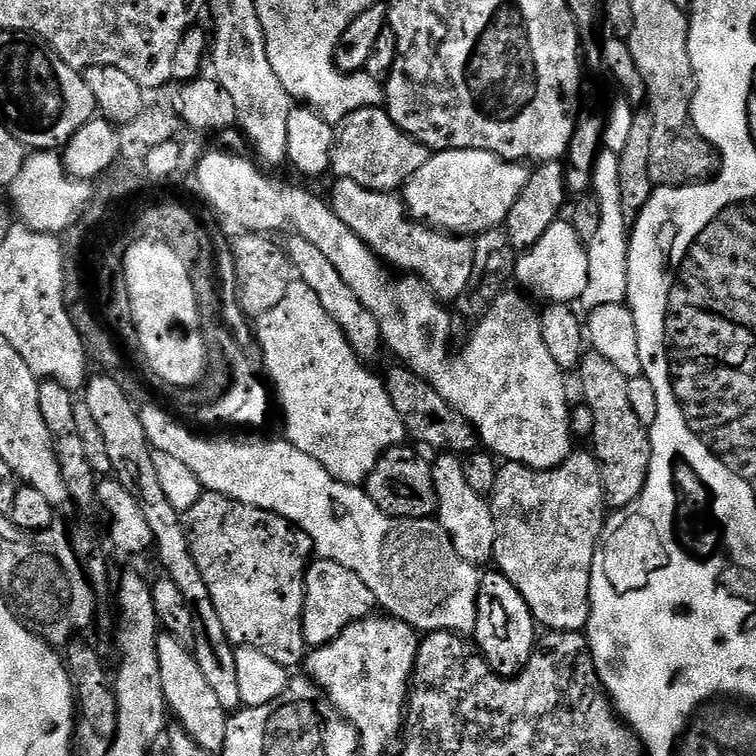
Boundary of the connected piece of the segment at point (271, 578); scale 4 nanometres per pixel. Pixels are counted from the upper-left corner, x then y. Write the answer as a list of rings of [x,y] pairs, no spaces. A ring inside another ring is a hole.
[[[205,491],[198,502],[183,513],[182,519],[192,553],[210,590],[210,598],[214,598],[218,618],[222,618],[222,626],[226,626],[226,634],[233,646],[262,650],[266,658],[274,658],[278,666],[289,670],[295,670],[299,664],[301,667],[310,651],[302,634],[304,583],[308,565],[314,556],[310,537],[299,526],[270,510],[238,502],[217,492]]]

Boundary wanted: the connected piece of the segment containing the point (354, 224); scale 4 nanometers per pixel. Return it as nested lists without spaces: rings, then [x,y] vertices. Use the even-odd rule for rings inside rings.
[[[337,179],[335,183],[330,195],[334,214],[338,214],[338,218],[350,226],[350,230],[365,240],[385,265],[393,269],[401,268],[401,273],[420,277],[441,301],[456,302],[467,293],[474,274],[476,253],[475,243],[469,237],[441,232],[427,223],[412,219],[399,195],[376,192],[353,180]]]

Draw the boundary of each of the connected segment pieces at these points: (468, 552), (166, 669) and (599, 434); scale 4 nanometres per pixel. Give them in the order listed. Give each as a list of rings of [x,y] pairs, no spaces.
[[[440,454],[435,459],[431,461],[431,465],[438,494],[436,516],[440,524],[446,530],[454,550],[458,550],[463,560],[477,566],[491,565],[494,554],[494,514],[491,503],[480,496],[478,490],[472,489],[466,478],[464,461],[459,455]]]
[[[161,634],[158,638],[158,666],[162,670],[162,690],[169,713],[210,754],[223,753],[229,713],[224,711],[222,702],[218,702],[214,690],[202,675],[195,651],[185,641]]]
[[[595,350],[585,351],[580,360],[579,376],[584,400],[592,411],[591,447],[602,470],[604,499],[609,509],[623,510],[638,499],[648,481],[652,457],[648,428],[642,422],[638,422],[638,414],[634,414],[634,409],[630,406],[628,377],[609,359],[602,358],[602,354]]]

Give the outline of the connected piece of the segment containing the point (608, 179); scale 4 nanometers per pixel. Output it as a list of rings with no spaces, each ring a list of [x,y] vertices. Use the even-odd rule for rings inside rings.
[[[601,151],[596,157],[596,169],[592,172],[594,195],[600,201],[600,221],[598,234],[587,241],[589,256],[589,282],[582,297],[589,309],[598,306],[622,304],[628,299],[628,242],[630,239],[630,220],[622,203],[622,186],[620,185],[620,154]]]

